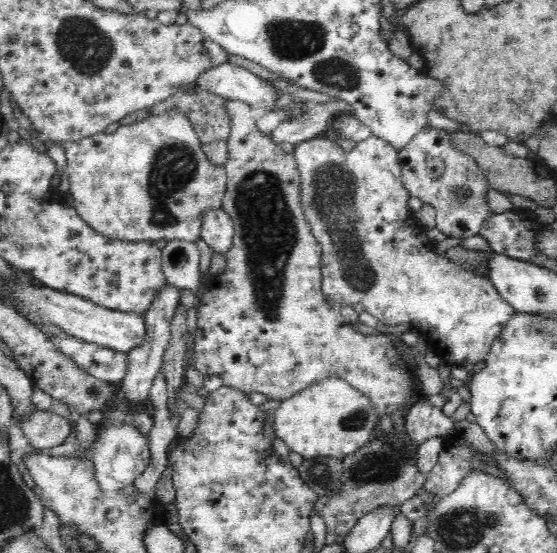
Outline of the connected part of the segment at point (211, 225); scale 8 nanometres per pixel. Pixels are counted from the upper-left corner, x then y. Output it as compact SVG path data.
M220 208L205 213L203 217L201 238L212 251L226 255L233 244L235 228L232 218Z

